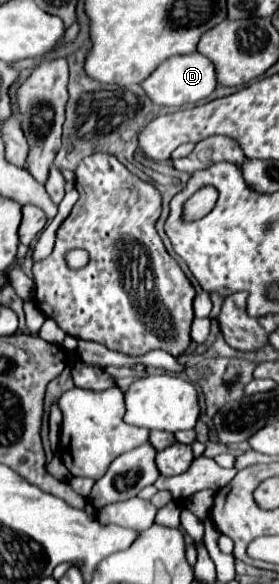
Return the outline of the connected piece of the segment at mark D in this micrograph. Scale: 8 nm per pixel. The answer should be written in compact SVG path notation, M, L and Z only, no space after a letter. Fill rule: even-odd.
M189 53L189 55L179 55L179 57L169 57L167 61L163 61L141 85L147 93L147 97L155 103L155 105L163 105L163 107L183 107L183 105L193 105L201 99L205 99L207 95L213 93L217 81L215 81L215 69L213 63L203 57L201 53Z

